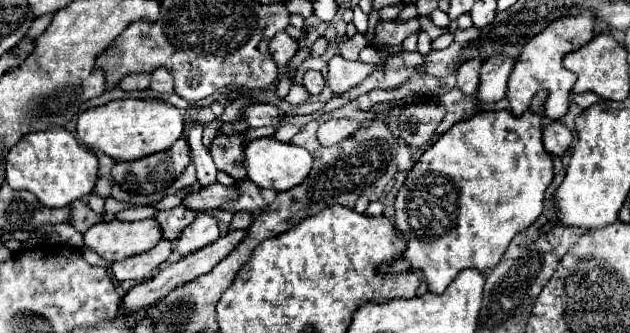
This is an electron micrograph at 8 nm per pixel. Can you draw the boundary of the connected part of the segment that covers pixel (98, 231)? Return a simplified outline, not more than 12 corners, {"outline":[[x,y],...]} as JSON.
{"outline":[[155,219],[97,223],[85,247],[121,261],[155,247]]}

